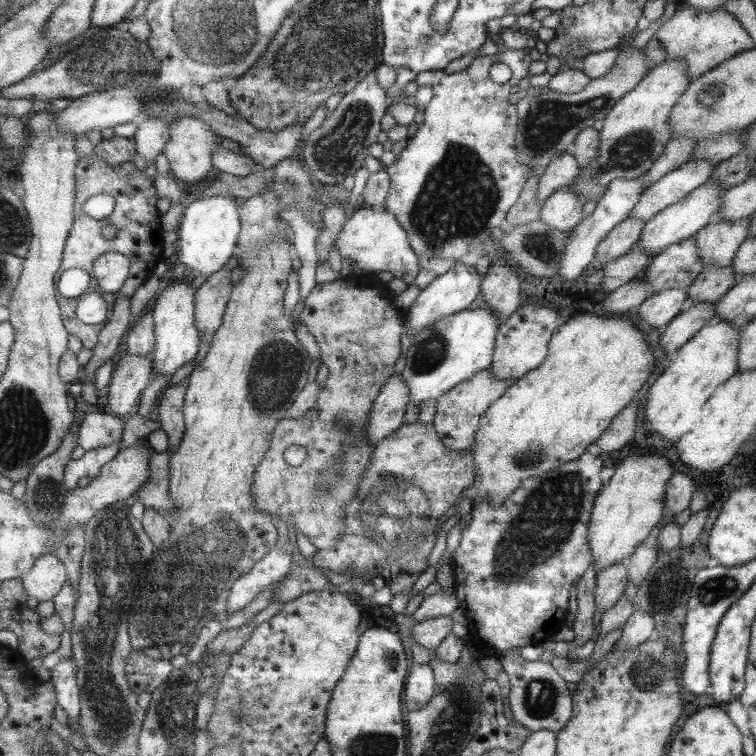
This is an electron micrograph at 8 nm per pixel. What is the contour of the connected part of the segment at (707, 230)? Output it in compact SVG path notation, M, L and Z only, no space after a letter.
M749 217L740 220L720 219L698 231L695 238L702 265L731 266L741 244L750 236L748 229Z

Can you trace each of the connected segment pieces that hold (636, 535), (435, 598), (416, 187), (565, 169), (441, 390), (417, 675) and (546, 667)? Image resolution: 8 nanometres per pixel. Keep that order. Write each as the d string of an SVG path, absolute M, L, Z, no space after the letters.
M643 454L622 460L610 484L602 488L590 513L590 552L592 564L597 572L629 558L636 546L652 532L652 528L662 520L665 490L669 486L674 471L670 460L663 454Z
M455 586L440 588L435 594L424 598L422 605L413 613L416 622L450 616L458 610Z
M487 32L488 38L492 40L500 48L500 53L494 55L494 60L500 60L502 64L508 64L512 70L512 80L506 84L498 84L494 80L490 80L488 77L488 70L492 64L496 62L477 62L476 60L470 64L465 70L461 72L454 72L454 74L446 74L444 70L422 72L417 78L418 86L432 86L433 97L432 100L425 106L424 110L424 124L419 126L419 130L412 138L408 138L408 145L400 153L398 158L395 158L395 162L386 167L386 172L390 176L390 192L386 197L386 203L382 204L383 208L386 208L386 212L392 212L394 216L398 218L398 222L402 225L402 228L409 234L410 248L414 248L414 252L418 256L423 256L425 260L431 258L450 258L460 259L468 254L470 246L476 244L476 242L484 242L486 239L493 235L492 230L498 228L502 220L508 214L508 211L517 200L520 198L521 192L524 190L526 181L530 178L530 170L518 162L518 145L517 145L517 127L519 124L518 116L516 116L516 106L508 102L508 96L510 96L510 88L514 85L518 85L522 78L526 78L529 75L529 67L533 61L526 52L523 50L511 50L508 49L501 40L500 33L494 34Z
M571 150L562 152L560 156L556 156L546 166L544 174L540 177L536 200L543 205L546 199L552 196L558 188L569 186L574 181L574 178L576 178L576 175L578 175L578 171L580 171L580 167Z
M488 306L469 309L434 322L432 326L418 330L411 336L406 366L402 380L410 388L410 403L422 406L426 400L437 400L458 384L470 380L474 372L488 369L497 346L497 334L501 323Z
M415 663L410 669L409 682L406 683L404 704L408 712L416 712L430 702L436 692L433 668L429 664Z
M520 647L500 652L499 660L510 682L510 708L515 720L532 733L542 730L558 732L573 716L573 693L551 663L528 661L520 654Z

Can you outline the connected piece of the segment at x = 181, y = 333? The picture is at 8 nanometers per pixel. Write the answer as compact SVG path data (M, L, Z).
M191 282L172 283L159 294L153 308L155 348L150 360L154 364L154 374L172 377L174 372L184 364L194 360L200 348L200 334L196 326L197 304L196 290Z

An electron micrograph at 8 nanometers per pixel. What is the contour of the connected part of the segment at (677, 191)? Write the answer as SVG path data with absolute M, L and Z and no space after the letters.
M694 160L686 162L662 176L651 184L640 197L640 201L630 209L628 218L640 218L649 220L668 205L680 202L692 190L709 182L716 164L710 164L708 160Z

